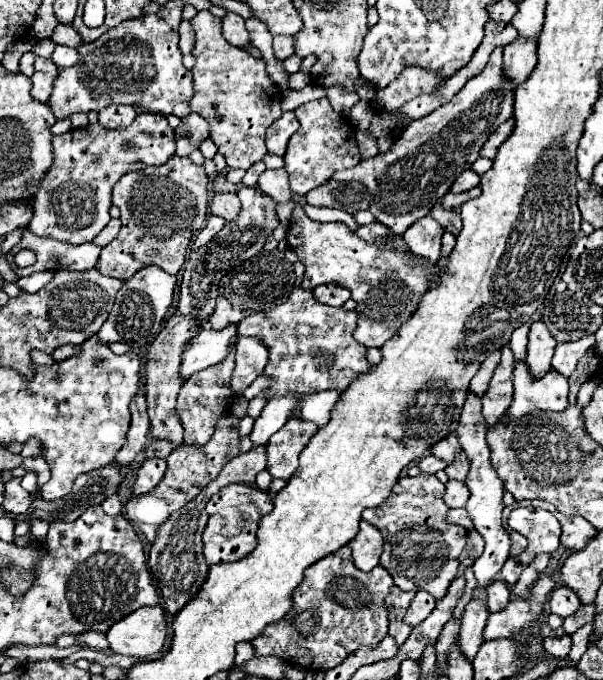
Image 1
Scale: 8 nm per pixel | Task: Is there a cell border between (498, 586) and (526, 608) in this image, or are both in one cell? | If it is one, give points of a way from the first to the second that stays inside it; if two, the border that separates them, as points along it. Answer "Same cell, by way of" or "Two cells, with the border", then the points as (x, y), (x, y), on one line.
Two cells, with the border (489, 613), (502, 611), (502, 609), (504, 609), (504, 607), (506, 607), (506, 605), (510, 603), (512, 597)

